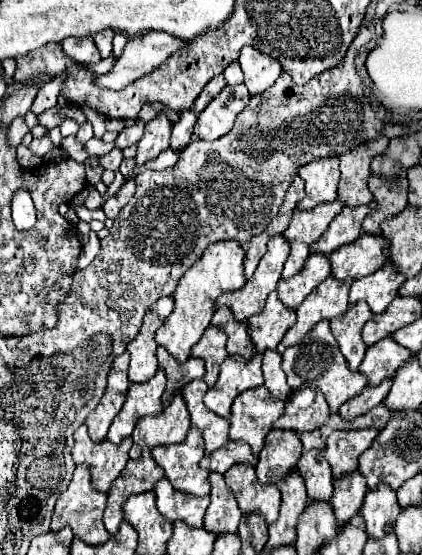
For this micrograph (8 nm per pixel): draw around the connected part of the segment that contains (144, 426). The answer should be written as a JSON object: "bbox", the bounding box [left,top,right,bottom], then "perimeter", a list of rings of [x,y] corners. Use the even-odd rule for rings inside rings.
{"bbox":[129,393,191,459],"perimeter":[[[177,393],[167,409],[163,409],[161,415],[155,417],[143,417],[139,419],[131,439],[133,447],[129,451],[131,459],[139,459],[141,451],[145,447],[153,449],[157,445],[175,445],[183,443],[191,427],[189,411],[185,407],[183,397]]]}

